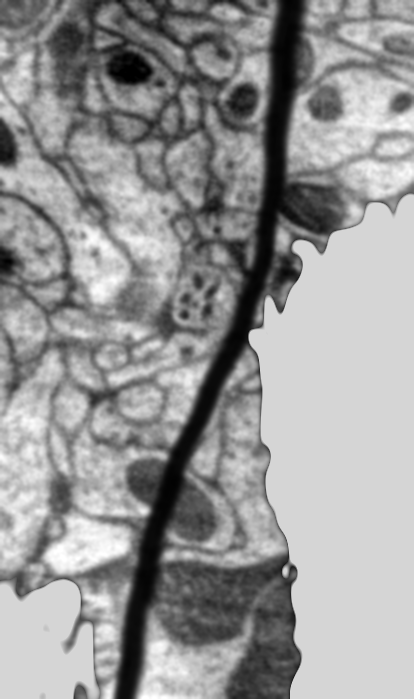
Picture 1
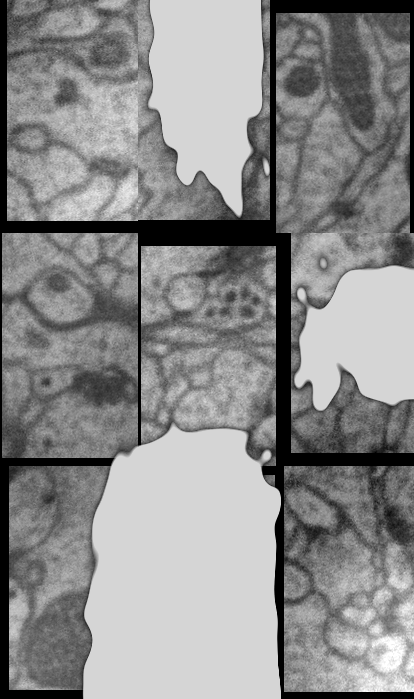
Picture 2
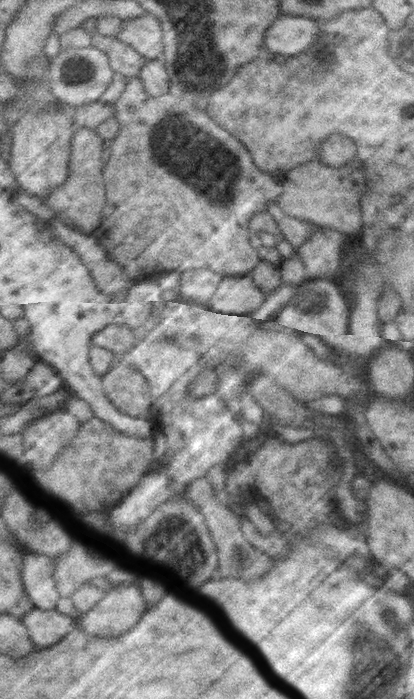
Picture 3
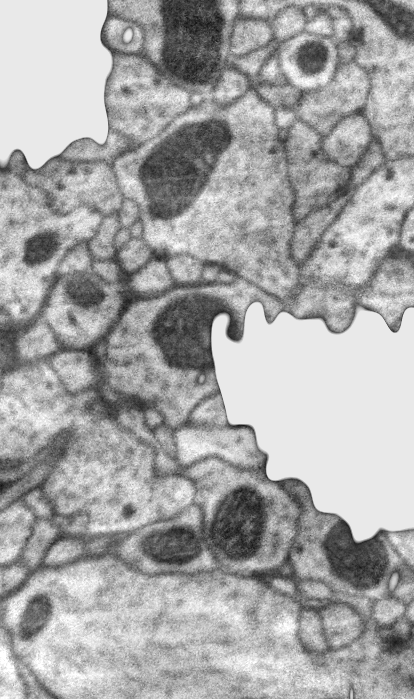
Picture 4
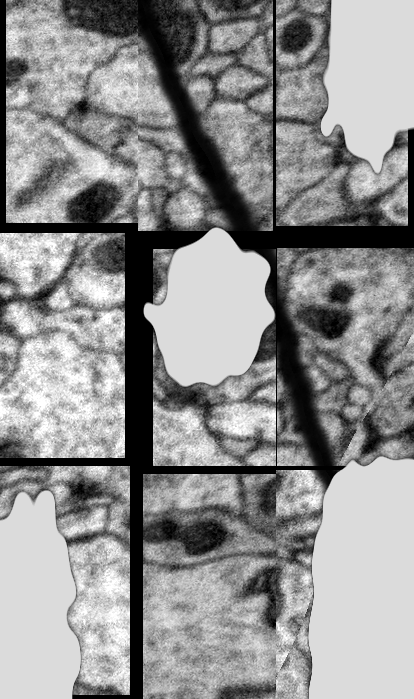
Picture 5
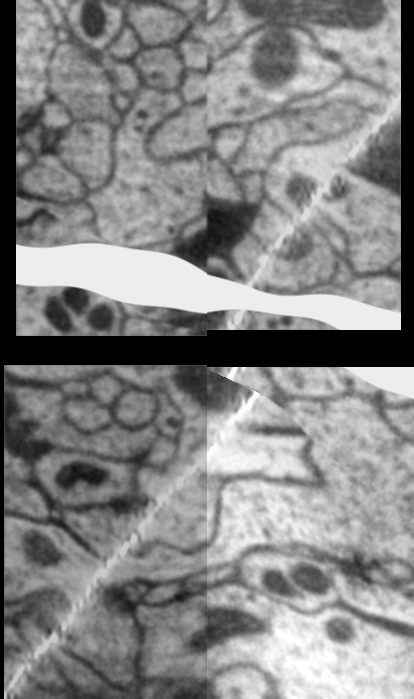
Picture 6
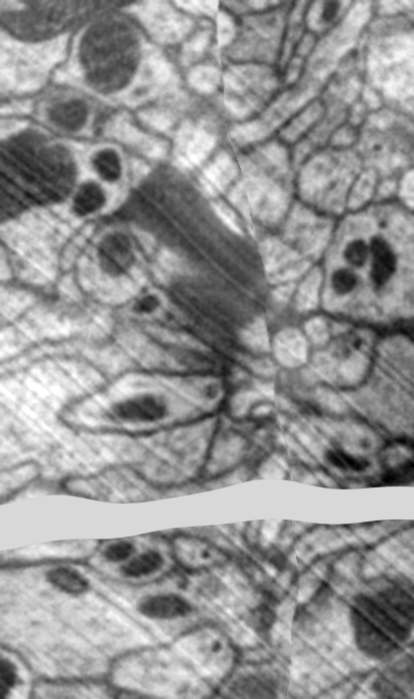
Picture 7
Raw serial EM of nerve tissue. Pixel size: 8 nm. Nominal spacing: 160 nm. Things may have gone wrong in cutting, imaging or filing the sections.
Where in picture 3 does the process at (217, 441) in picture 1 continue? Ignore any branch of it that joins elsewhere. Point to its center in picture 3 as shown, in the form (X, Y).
(237, 560)

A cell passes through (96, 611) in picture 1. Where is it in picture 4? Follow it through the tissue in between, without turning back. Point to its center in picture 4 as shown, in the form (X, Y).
(335, 543)

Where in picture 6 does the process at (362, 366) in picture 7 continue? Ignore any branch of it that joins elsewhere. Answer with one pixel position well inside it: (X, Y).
(85, 414)

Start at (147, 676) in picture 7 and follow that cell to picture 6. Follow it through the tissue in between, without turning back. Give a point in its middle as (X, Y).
(246, 693)

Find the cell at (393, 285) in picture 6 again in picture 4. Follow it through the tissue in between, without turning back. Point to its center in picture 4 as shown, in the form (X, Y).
(78, 370)

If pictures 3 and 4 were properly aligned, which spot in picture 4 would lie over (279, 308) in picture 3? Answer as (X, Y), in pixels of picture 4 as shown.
(104, 298)

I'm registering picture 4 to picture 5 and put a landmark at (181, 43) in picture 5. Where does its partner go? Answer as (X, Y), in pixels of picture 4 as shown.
(200, 51)

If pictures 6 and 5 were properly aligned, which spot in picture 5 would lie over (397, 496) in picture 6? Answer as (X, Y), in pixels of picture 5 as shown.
(15, 429)

